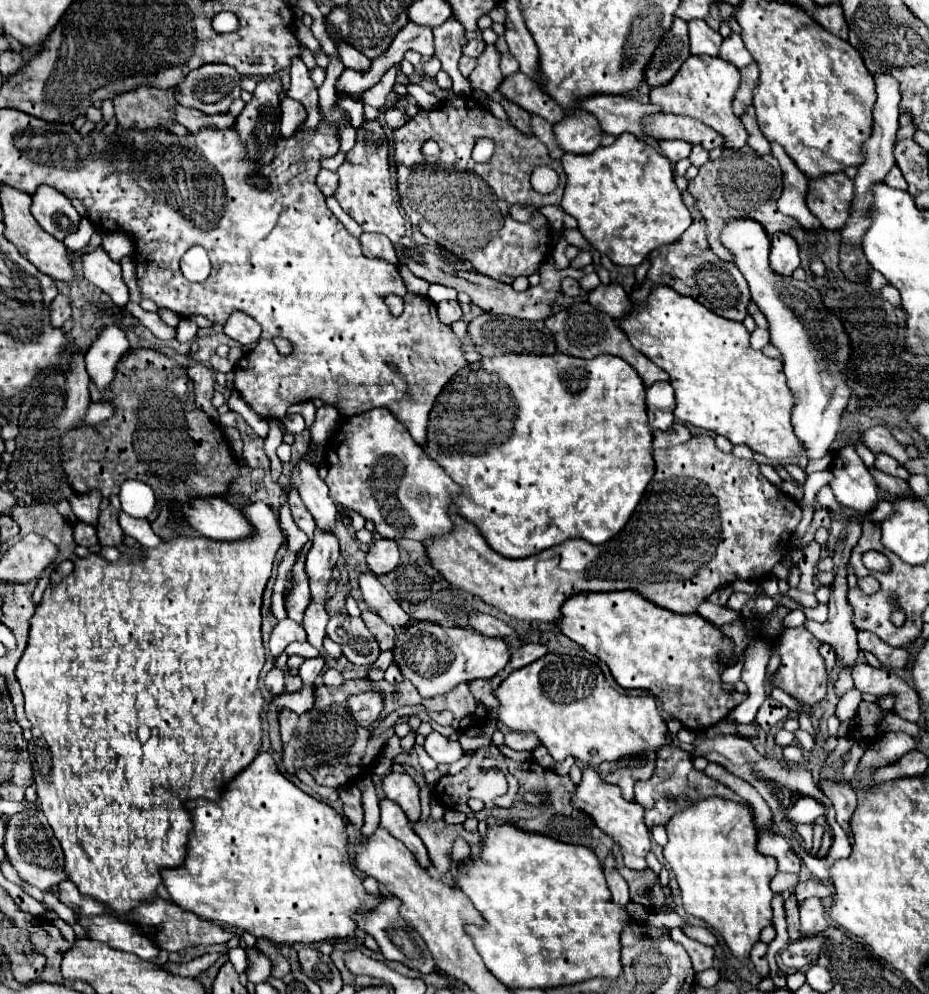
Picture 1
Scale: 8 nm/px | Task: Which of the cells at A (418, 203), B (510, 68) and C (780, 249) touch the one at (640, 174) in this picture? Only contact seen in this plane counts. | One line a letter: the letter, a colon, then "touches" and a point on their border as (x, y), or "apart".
A: touches (565, 180)
B: apart
C: apart

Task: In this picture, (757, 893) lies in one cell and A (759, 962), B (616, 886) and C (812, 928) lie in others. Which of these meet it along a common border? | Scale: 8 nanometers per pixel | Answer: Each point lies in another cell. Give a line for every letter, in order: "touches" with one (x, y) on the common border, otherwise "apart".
A: touches (750, 950)
B: apart
C: apart

